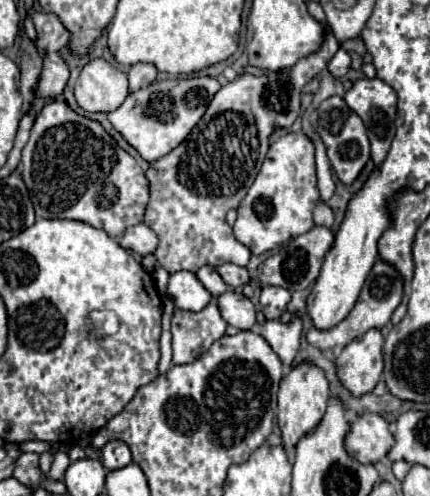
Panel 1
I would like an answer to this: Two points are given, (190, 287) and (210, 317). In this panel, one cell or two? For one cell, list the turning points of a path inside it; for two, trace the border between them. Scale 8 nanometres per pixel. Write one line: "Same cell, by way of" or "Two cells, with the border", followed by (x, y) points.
Two cells, with the border (176, 308), (185, 311), (201, 311), (201, 309), (204, 309), (211, 302), (211, 299), (214, 298)

